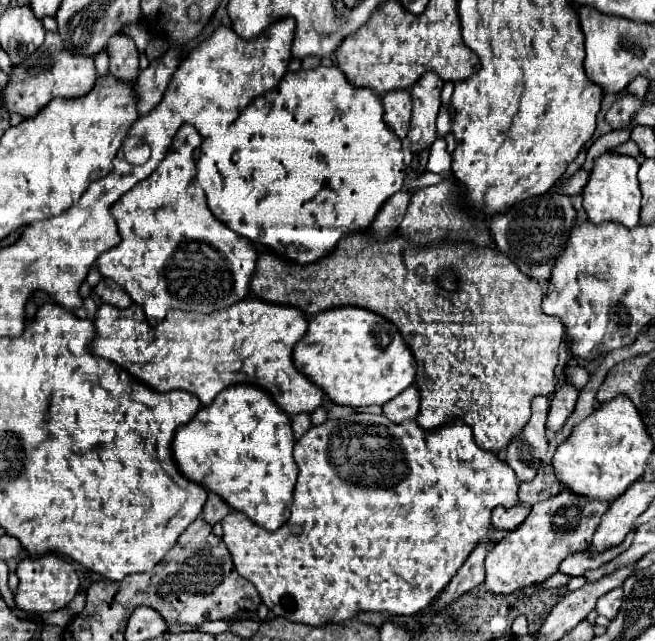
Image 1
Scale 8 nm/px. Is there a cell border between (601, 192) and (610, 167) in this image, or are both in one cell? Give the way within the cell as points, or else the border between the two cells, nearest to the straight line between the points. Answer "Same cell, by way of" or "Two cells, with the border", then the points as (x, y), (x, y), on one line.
Same cell, by way of (610, 180)

